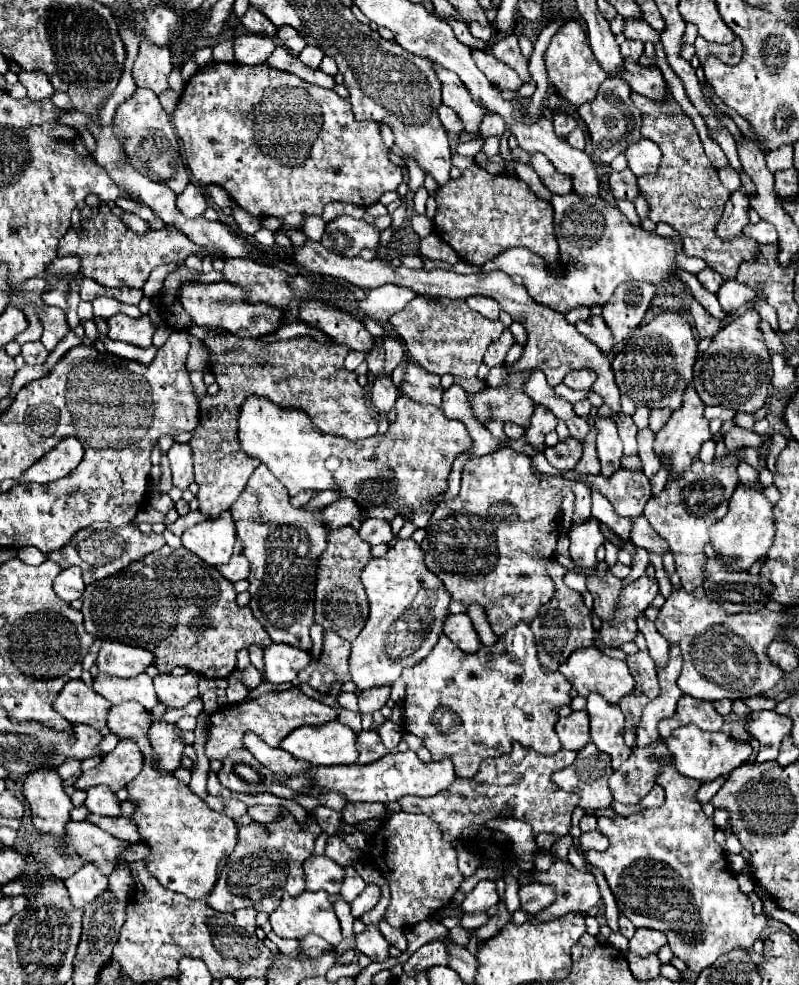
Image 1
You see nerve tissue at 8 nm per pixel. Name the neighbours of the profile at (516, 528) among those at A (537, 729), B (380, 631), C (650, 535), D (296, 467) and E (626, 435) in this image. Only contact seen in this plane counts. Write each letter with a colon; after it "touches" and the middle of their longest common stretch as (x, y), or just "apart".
A: touches (514, 626)
B: touches (435, 573)
C: apart
D: touches (430, 516)
E: apart

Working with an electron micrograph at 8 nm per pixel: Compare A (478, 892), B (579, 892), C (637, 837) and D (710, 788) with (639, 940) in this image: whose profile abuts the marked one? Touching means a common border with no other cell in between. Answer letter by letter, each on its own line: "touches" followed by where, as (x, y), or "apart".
A: apart
B: apart
C: touches (655, 929)
D: apart

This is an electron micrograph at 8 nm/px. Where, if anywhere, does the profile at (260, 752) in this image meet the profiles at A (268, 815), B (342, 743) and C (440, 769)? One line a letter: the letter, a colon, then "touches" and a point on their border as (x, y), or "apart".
A: apart
B: touches (296, 756)
C: touches (300, 772)

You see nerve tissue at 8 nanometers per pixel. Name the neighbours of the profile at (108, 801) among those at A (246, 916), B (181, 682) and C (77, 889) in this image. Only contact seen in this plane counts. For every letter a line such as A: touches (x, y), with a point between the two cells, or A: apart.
A: apart
B: apart
C: apart

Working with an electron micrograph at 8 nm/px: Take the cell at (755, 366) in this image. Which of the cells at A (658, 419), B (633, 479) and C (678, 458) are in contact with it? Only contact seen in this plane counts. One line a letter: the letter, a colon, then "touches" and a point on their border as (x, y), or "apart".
A: apart
B: apart
C: touches (698, 394)

